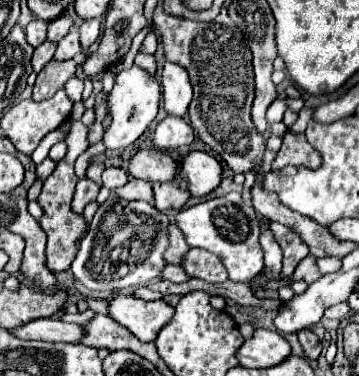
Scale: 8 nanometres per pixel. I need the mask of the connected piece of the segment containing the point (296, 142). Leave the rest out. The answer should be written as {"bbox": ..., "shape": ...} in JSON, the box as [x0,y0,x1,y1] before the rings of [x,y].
{"bbox":[272,131,322,169],"shape":[[[286,131],[272,169],[282,169],[286,165],[306,165],[318,169],[322,165],[322,155],[306,141],[304,133]]]}

